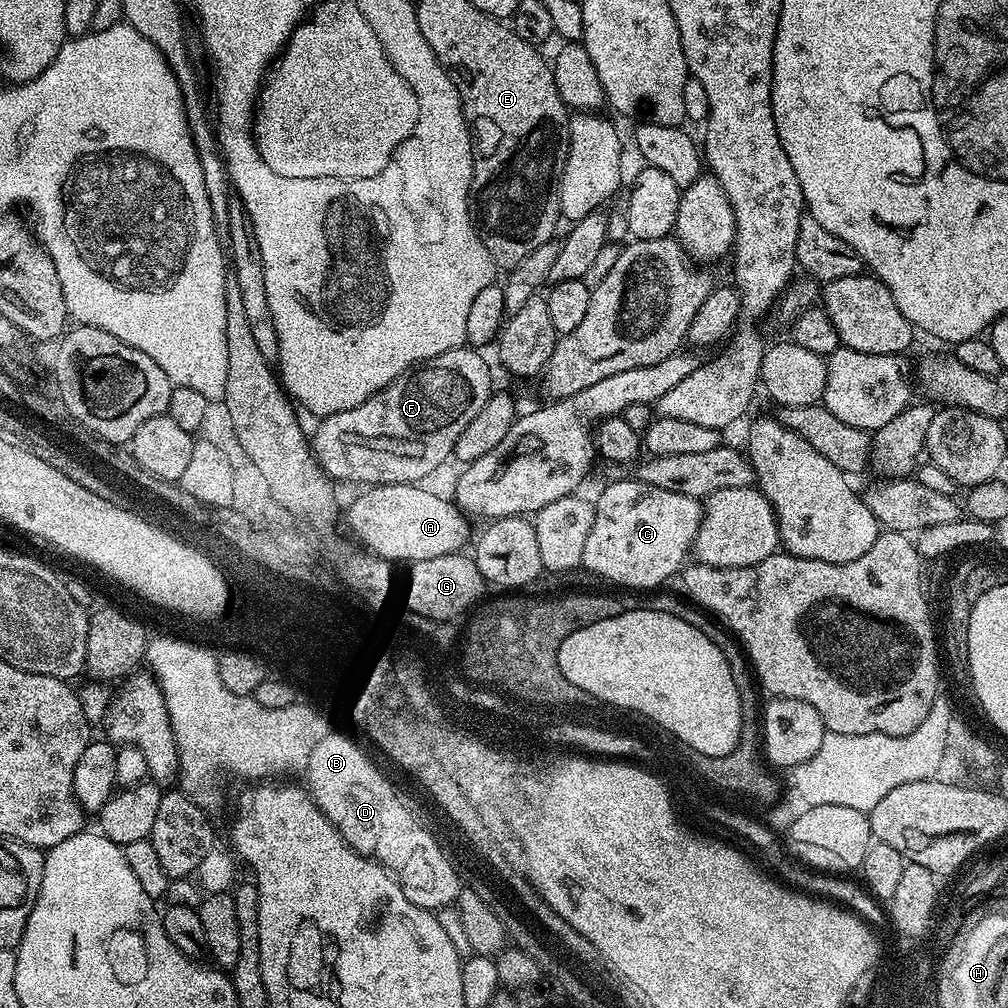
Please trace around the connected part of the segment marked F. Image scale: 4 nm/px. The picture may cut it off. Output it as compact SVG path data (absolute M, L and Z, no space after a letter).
M461 346L459 348L451 348L442 354L438 354L434 358L424 360L421 364L414 368L408 368L398 378L387 384L382 390L374 393L366 402L360 403L356 407L351 407L350 410L339 411L337 414L323 417L317 424L318 428L312 433L310 443L312 445L312 452L316 460L333 481L340 482L358 482L360 486L373 486L379 484L413 484L424 482L431 472L436 472L443 466L447 460L450 460L452 451L456 445L458 434L462 434L462 430L466 430L468 423L474 419L474 414L478 414L478 410L482 410L482 406L486 406L486 402L491 398L494 391L492 385L492 372L488 369L488 364L479 356L477 349L472 346Z

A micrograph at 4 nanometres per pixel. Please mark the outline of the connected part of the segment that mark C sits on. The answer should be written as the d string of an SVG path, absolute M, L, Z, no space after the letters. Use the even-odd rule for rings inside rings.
M629 478L629 480L616 480L613 484L608 484L604 488L604 493L600 497L595 497L594 507L594 526L590 526L590 534L586 538L586 550L582 550L581 565L586 569L589 568L596 576L601 576L604 580L609 580L612 584L621 584L624 588L652 588L648 590L656 590L659 584L664 584L672 575L679 573L685 567L686 561L692 552L692 544L696 540L696 535L700 529L700 523L704 520L704 510L701 501L695 496L687 496L686 494L674 494L670 490L658 490L658 486L650 486L644 484L641 480Z

